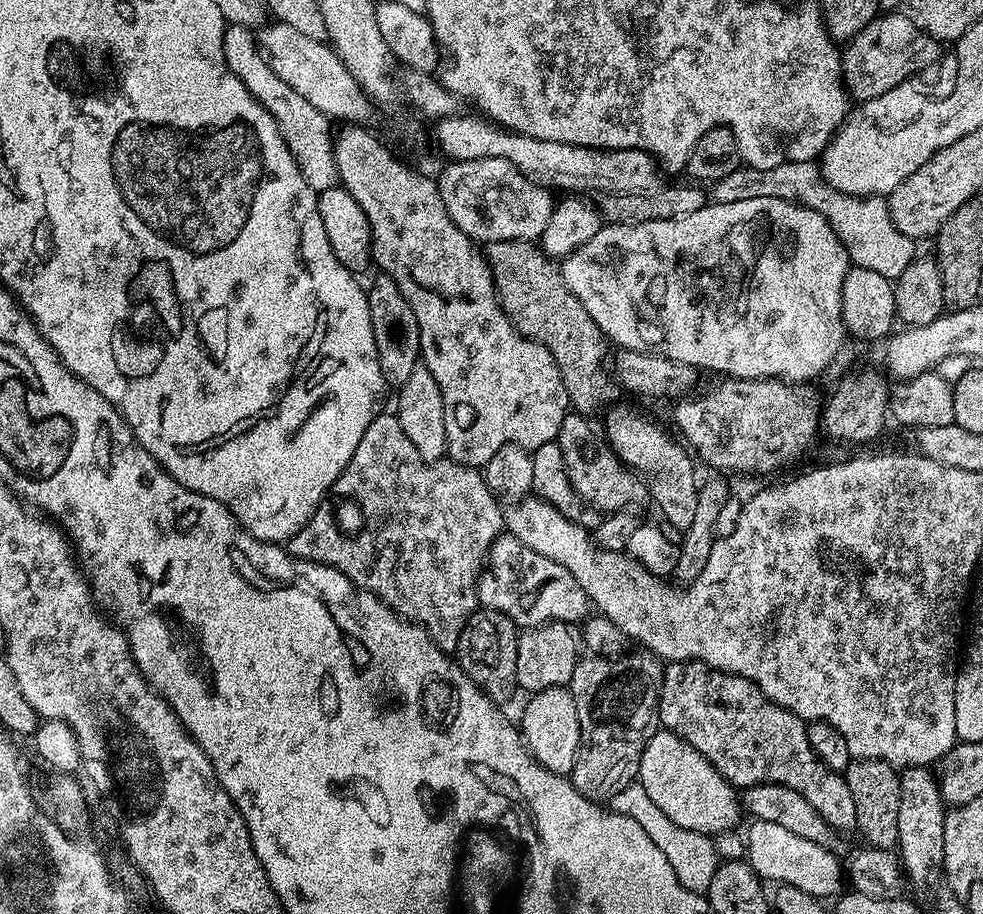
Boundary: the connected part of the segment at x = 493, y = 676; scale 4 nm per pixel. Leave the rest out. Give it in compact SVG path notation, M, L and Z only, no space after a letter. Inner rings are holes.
M481 607L466 622L462 638L458 638L454 656L460 668L491 700L505 702L518 692L516 671L518 670L518 629L514 621L498 610Z

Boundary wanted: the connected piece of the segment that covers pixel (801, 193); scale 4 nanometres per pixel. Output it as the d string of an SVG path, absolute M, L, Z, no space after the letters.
M815 161L806 163L783 163L770 170L758 170L742 164L738 170L715 181L710 188L710 198L715 204L740 202L753 198L778 198L817 210L838 235L845 246L849 261L857 268L877 271L895 280L916 257L913 239L902 234L890 218L887 199L882 196L854 196L842 194L823 180Z

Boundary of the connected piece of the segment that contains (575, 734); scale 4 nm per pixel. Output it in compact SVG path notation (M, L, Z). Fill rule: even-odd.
M567 687L551 688L541 692L533 692L527 697L528 705L518 719L518 727L524 744L533 758L546 770L559 776L568 776L576 761L576 751L580 748L580 727L578 726L578 706L574 706L574 698Z

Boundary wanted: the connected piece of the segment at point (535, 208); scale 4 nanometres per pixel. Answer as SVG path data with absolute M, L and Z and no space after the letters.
M478 158L448 162L448 165L438 175L442 202L446 206L446 214L472 240L487 246L503 240L531 240L539 241L540 236L546 230L546 222L550 222L550 214L554 207L553 193L541 184L527 180L524 173L520 172L513 164L506 162L506 158Z

